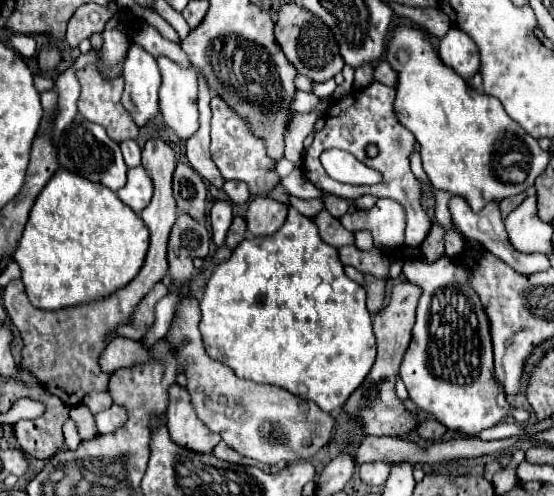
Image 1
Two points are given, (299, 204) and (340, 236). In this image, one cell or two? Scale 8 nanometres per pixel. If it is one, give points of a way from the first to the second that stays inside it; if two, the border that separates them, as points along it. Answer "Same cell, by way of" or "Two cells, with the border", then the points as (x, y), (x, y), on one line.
Two cells, with the border (313, 219), (324, 207)

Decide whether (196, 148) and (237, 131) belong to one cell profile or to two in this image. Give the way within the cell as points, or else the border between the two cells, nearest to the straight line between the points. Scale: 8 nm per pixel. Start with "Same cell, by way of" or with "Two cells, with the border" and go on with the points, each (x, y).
Two cells, with the border (212, 95), (210, 101), (212, 112), (210, 153), (213, 162), (217, 165), (221, 176), (226, 181)

